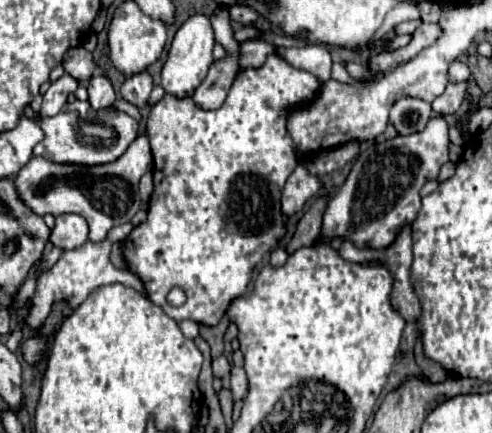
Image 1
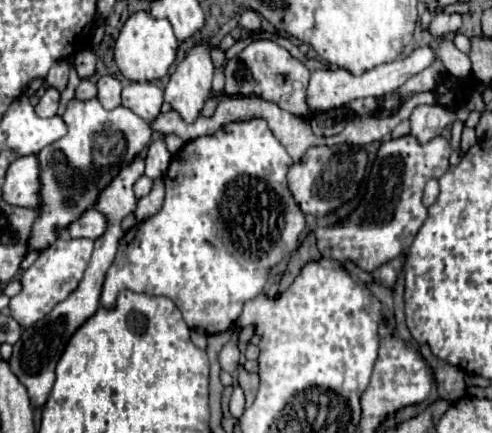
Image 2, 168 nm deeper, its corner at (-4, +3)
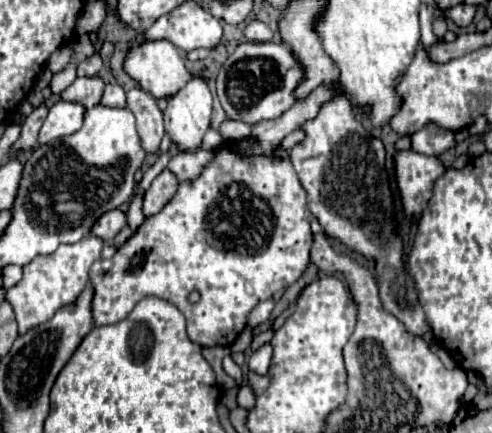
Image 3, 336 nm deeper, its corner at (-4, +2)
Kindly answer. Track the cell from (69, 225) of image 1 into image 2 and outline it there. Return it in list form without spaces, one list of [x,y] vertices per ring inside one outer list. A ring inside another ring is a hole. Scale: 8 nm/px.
[[[94,209],[84,211],[72,225],[68,225],[70,237],[86,237],[86,239],[98,239],[106,229],[106,217]]]

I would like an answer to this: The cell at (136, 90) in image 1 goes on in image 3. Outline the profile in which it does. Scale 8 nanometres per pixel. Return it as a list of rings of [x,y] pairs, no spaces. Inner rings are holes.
[[[132,88],[128,90],[128,104],[126,108],[136,116],[136,130],[140,134],[140,142],[148,154],[158,152],[160,140],[164,136],[164,116],[156,104],[156,100],[140,90]]]

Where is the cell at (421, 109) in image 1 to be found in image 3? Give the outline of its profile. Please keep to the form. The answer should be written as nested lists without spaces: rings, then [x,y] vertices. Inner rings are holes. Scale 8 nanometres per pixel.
[[[428,124],[412,134],[412,150],[426,156],[442,156],[446,150],[456,146],[454,132],[444,130],[436,124]]]

